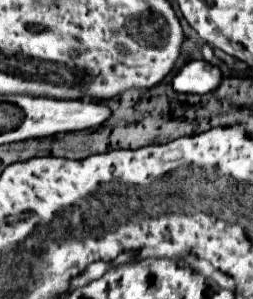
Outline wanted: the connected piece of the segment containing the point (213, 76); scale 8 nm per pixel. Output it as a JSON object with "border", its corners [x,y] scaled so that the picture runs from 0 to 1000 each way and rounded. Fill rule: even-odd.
{"border":[[[759,201],[680,268],[696,308],[727,314],[822,314],[877,281],[877,234],[814,201]]]}

